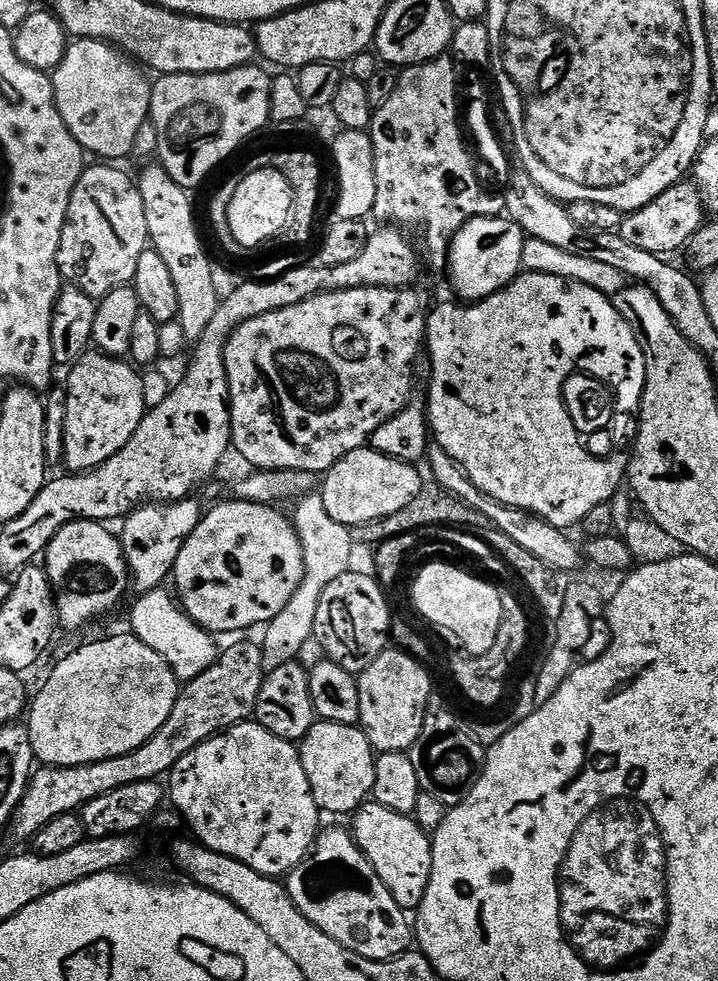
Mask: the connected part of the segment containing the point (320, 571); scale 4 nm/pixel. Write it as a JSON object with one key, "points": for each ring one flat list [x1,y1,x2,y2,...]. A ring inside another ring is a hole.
{"points":[[319,492,304,494,297,504,292,521,298,534,303,554,303,580,280,614,265,625,262,639,262,670,265,675,274,673,279,667,293,663,315,635,314,618,317,617,318,602,330,582,348,572,350,564,349,527,338,523,326,511,325,502]]}

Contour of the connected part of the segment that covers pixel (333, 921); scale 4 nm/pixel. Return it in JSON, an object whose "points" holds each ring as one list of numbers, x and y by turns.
{"points":[[347,827,327,828,317,835,308,859,303,860,286,877,288,896,294,906,298,906,301,914,310,922,314,922,314,926,318,926,322,934,334,938,334,942,346,946,346,950,362,958,392,960,409,951,414,940,414,928,410,920,408,924,407,918,404,917,407,916,405,909,400,908,398,902,394,902,390,890,382,886,382,878,378,878,374,866,370,866,366,854,362,854,362,850,356,845,351,831]]}

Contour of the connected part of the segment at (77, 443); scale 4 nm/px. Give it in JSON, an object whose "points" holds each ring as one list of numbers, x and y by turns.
{"points":[[89,350,71,365,66,393,66,422,64,423,63,467,69,473,89,472,102,466,138,430,146,415,143,381,131,363,115,356,105,356,99,350]]}

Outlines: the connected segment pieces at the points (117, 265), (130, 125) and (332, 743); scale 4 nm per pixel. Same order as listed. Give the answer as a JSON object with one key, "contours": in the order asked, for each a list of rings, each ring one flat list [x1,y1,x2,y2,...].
{"contours":[[[96,162,96,165,85,167,84,173,78,178,78,182,74,186,72,191,72,197,70,198,70,206,68,207,68,213,66,214,66,222,62,226,62,242,58,246,58,270,61,277,67,283,78,286,78,290,85,292,87,296,93,298,99,298,110,294,115,288,122,288,131,285,134,278,134,270,138,268,138,258,150,247,150,241,148,239,148,231,146,230,146,210,142,207,142,194,138,187,137,181,132,180,126,173,120,169,120,166,113,166,108,162]],[[76,38,69,43,66,54,62,58,62,62,51,73,50,79,52,82,52,93,56,95,56,108,60,112,62,122,66,122,66,126,70,130,73,138,83,146,85,153,96,155,96,158,103,158,108,162,120,162,120,159,125,155,126,157,131,153,134,144,134,137,137,131,142,126,143,122,150,118,152,110,152,84,143,76,145,73,125,53,117,50,111,44,105,44,103,40,86,40,83,38]],[[320,720,299,741,298,747,302,770,306,770,306,778,310,778,314,802,321,813,333,812,336,816,347,817,371,797,376,756,363,728]]]}

